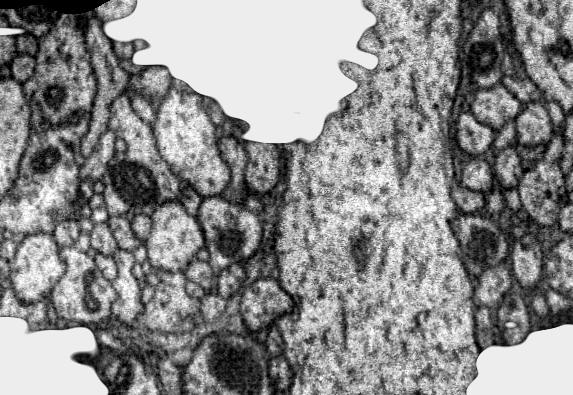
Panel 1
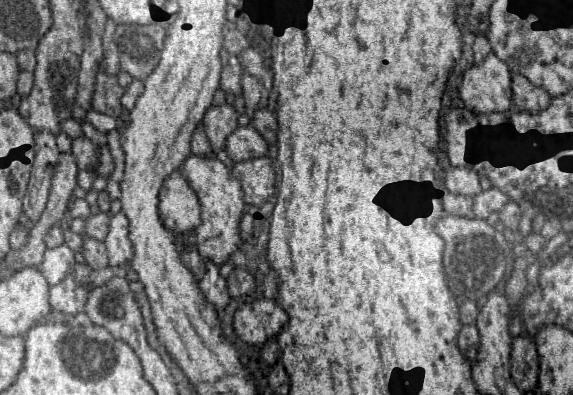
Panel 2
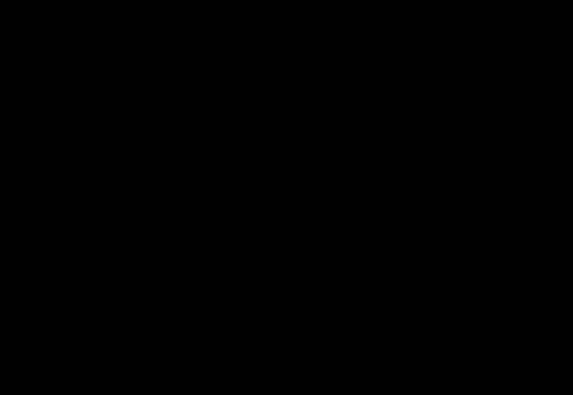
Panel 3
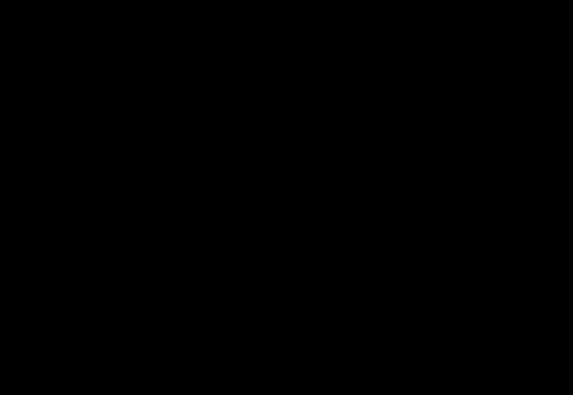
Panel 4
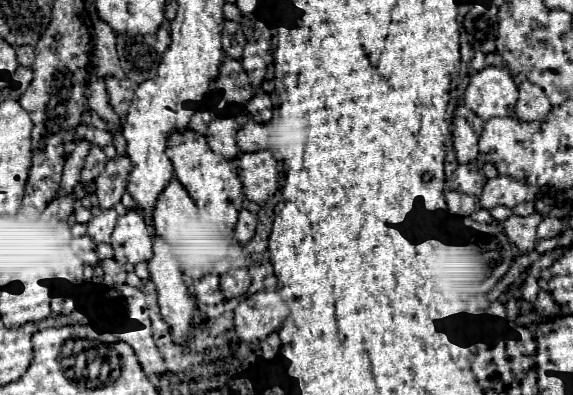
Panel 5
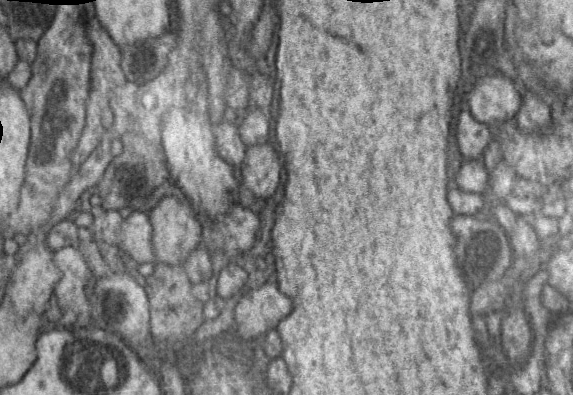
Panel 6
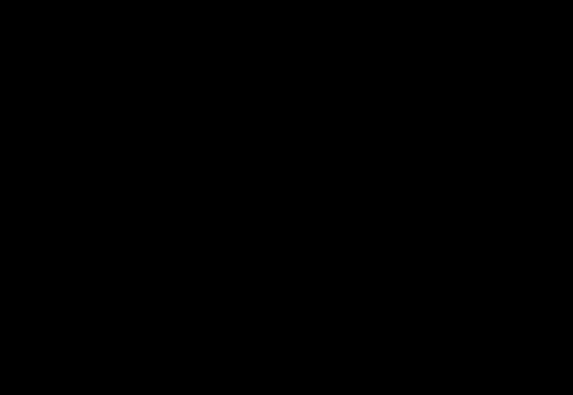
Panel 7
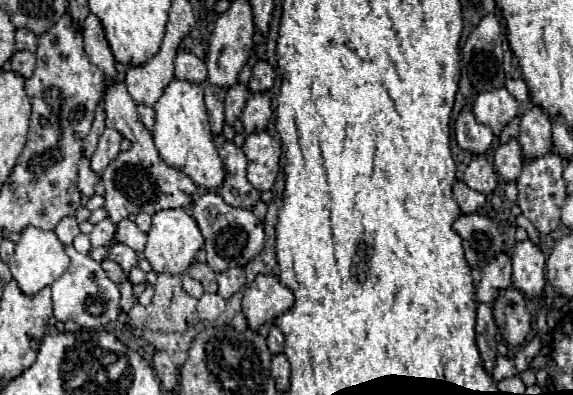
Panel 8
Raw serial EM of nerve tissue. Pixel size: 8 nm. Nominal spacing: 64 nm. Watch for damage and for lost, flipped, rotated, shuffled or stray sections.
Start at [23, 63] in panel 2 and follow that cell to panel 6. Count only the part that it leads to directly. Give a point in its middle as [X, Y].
[27, 49]

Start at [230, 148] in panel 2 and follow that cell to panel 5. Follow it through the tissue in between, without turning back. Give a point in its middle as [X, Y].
[252, 137]

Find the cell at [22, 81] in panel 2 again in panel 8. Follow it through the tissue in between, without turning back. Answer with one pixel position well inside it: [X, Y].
[23, 64]

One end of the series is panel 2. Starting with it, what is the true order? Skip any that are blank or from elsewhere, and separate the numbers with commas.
2, 5, 6, 1, 8

